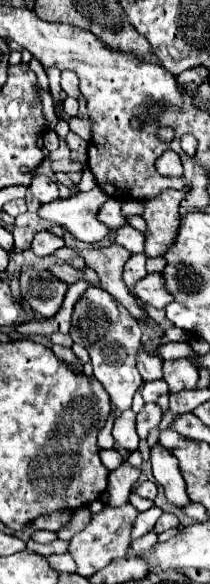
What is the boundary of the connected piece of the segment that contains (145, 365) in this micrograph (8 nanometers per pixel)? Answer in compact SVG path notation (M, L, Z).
M140 349L138 355L138 371L144 381L156 381L162 379L162 361L158 357L148 355L144 349Z

